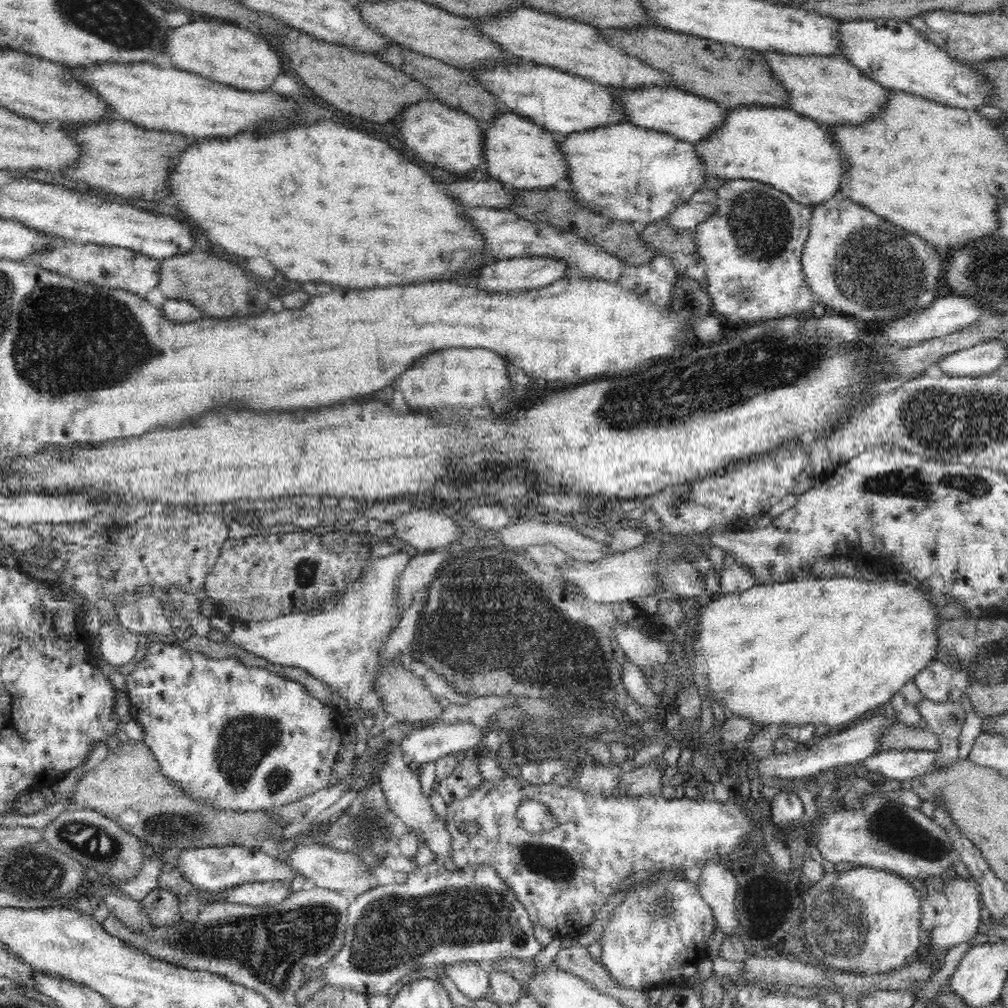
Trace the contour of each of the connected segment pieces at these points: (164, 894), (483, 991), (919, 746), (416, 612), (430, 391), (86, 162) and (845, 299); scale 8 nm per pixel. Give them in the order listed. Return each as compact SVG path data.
M157 886L141 900L141 905L147 908L155 926L172 928L183 920L183 916L178 911L178 898L172 891Z
M456 960L445 967L445 974L472 1001L485 998L490 988L489 970L475 960Z
M896 722L885 729L879 737L879 748L876 754L888 752L888 750L912 750L912 751L936 751L939 750L939 741L936 734L928 728L919 726L909 728L900 722Z
M428 585L425 589L414 596L413 604L409 608L402 611L402 616L398 621L398 626L390 632L386 644L384 644L384 652L382 657L389 662L393 659L398 659L398 654L402 650L409 650L411 640L416 633L417 623L420 620L420 612L427 603Z
M449 348L431 352L418 364L414 364L414 368L402 373L392 387L400 388L410 408L424 410L439 406L492 406L494 402L512 394L510 372L504 366L502 356L487 348Z
M120 118L79 127L60 125L68 129L83 152L73 167L63 170L62 176L87 183L90 188L96 188L100 192L106 190L120 196L124 194L124 200L136 198L152 202L171 199L173 192L169 176L175 171L182 152L192 143L200 141L171 130L150 130Z
M834 198L813 207L810 238L804 246L802 265L806 282L819 305L832 308L841 315L858 316L861 322L872 318L892 320L928 308L938 292L938 280L944 276L944 262L933 245L908 234L904 228L882 220L865 206L850 199Z

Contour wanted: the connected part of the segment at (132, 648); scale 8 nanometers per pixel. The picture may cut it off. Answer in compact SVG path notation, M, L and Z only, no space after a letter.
M118 612L115 617L111 624L102 623L97 638L99 649L112 669L126 666L131 661L137 660L136 656L140 656L137 634L119 623Z

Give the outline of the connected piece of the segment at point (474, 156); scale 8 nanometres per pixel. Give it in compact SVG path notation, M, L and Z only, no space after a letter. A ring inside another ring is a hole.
M438 100L422 101L410 105L396 118L401 140L420 162L435 165L455 174L468 173L485 163L485 128L463 110L444 105Z

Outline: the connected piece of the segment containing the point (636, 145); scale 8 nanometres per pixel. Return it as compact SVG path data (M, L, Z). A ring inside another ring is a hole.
M633 123L608 125L567 134L561 142L561 149L567 156L565 159L572 176L572 182L566 182L565 190L574 191L579 202L594 212L640 227L664 220L682 204L689 203L704 188L704 184L710 187L717 182L708 174L705 162L696 152L695 144L682 141L667 132L642 128Z

